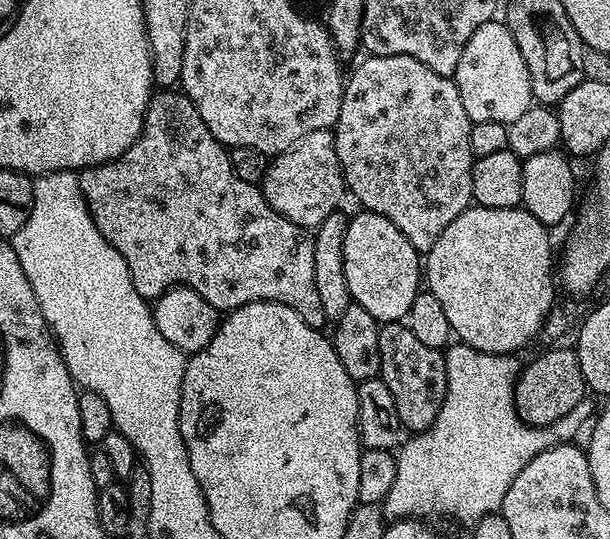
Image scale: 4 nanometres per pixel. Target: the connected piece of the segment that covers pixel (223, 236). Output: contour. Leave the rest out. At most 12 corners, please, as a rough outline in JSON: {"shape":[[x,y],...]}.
{"shape":[[192,99],[78,182],[132,287],[327,328],[313,236]]}

